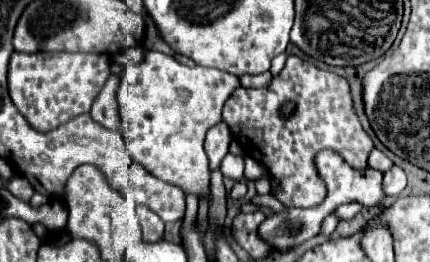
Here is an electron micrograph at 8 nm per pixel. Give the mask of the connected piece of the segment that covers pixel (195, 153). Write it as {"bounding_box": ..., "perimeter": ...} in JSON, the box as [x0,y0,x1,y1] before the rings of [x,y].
{"bounding_box":[117,51,239,197],"perimeter":[[[149,51],[143,63],[127,67],[121,79],[121,87],[117,91],[117,101],[121,107],[121,135],[127,143],[127,151],[131,157],[141,163],[155,177],[179,185],[183,191],[191,191],[197,197],[201,193],[209,195],[209,163],[203,149],[203,141],[207,131],[221,121],[223,103],[231,97],[235,87],[239,87],[239,77],[207,67],[187,67],[179,65],[177,60],[164,53]]]}

